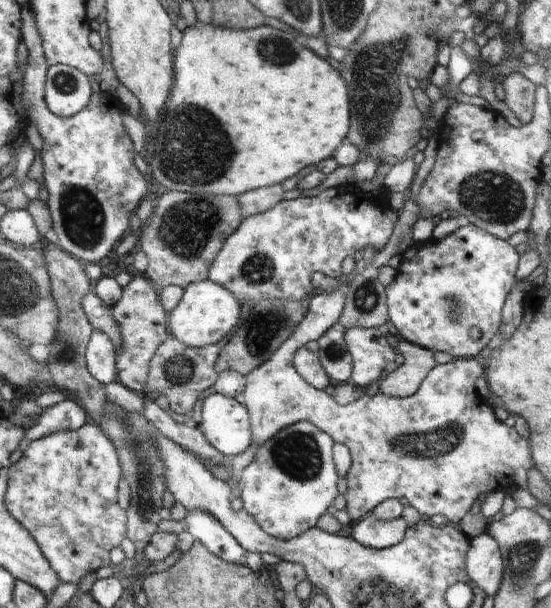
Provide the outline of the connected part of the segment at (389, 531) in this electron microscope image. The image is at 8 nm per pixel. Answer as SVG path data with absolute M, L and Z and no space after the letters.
M370 512L352 525L352 538L372 549L389 548L406 537L409 527L403 517L382 521Z

